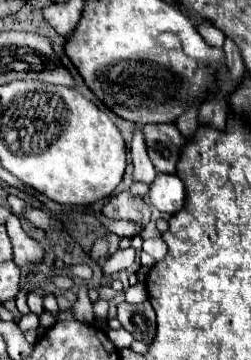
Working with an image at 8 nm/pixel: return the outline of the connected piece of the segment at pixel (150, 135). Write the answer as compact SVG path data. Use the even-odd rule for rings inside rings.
M155 123L139 127L145 135L145 145L149 159L155 165L157 173L175 173L181 145L185 143L183 135L173 123Z

